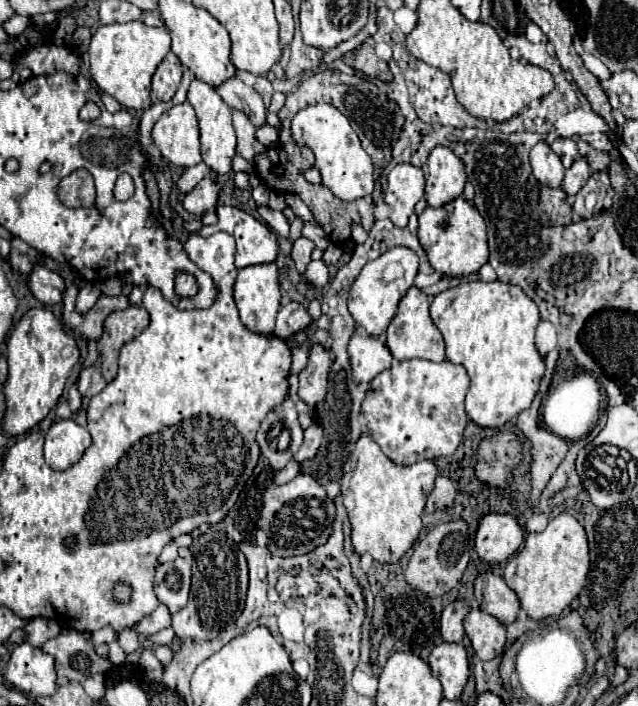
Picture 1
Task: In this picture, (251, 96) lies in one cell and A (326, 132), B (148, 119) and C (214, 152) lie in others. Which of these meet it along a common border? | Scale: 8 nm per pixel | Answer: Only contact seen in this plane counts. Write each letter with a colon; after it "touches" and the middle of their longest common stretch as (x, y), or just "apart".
A: apart
B: apart
C: touches (227, 104)

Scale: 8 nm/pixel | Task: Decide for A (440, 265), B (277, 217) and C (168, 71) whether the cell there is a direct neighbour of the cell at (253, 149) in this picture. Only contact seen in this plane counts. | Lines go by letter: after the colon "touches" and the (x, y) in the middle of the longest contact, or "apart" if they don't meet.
A: apart
B: apart
C: apart

